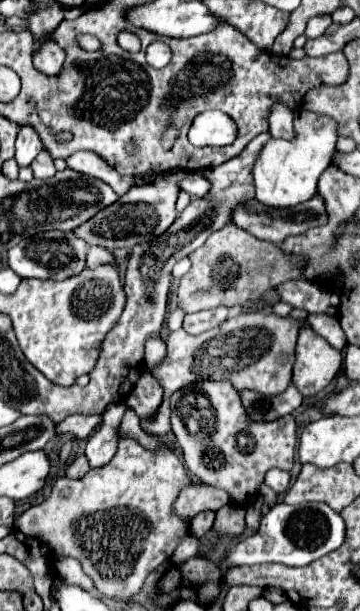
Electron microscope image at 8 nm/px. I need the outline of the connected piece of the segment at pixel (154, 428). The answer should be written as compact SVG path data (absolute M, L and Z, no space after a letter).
M240 313L200 335L190 335L184 329L170 333L166 337L166 361L154 373L154 377L164 387L164 401L154 419L142 421L144 431L158 437L168 435L172 393L198 379L228 379L236 387L236 391L252 389L262 395L284 393L292 379L296 335L296 321L292 323L292 319L278 317L274 313Z

